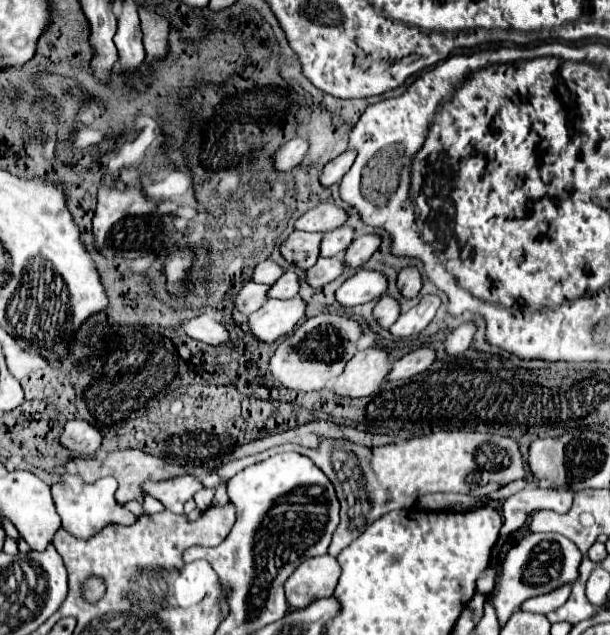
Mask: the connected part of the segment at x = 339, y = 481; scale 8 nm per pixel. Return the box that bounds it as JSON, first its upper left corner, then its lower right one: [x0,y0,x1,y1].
[217,430,531,556]

